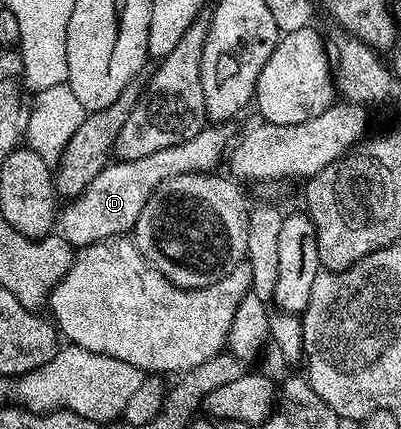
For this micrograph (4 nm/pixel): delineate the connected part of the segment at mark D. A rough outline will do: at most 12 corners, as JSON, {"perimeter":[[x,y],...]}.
{"perimeter":[[206,126],[178,146],[109,162],[58,216],[77,249],[135,229],[150,194],[215,171],[234,132]]}

